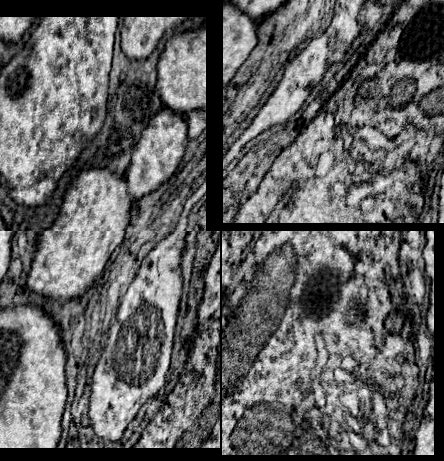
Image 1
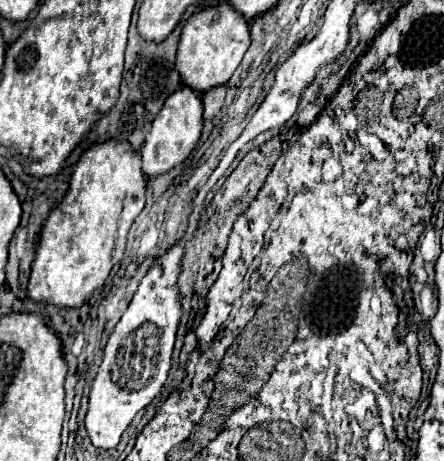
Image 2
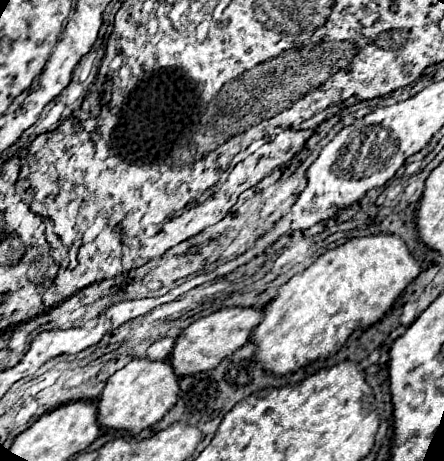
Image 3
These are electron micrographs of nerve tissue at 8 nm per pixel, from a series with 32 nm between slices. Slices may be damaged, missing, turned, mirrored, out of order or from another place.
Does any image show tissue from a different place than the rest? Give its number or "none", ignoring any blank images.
none

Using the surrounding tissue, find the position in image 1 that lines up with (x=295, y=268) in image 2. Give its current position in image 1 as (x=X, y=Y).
(x=280, y=262)

